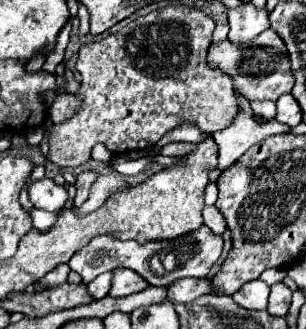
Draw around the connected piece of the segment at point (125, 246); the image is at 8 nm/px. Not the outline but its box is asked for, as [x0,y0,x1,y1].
[70,225,222,287]

